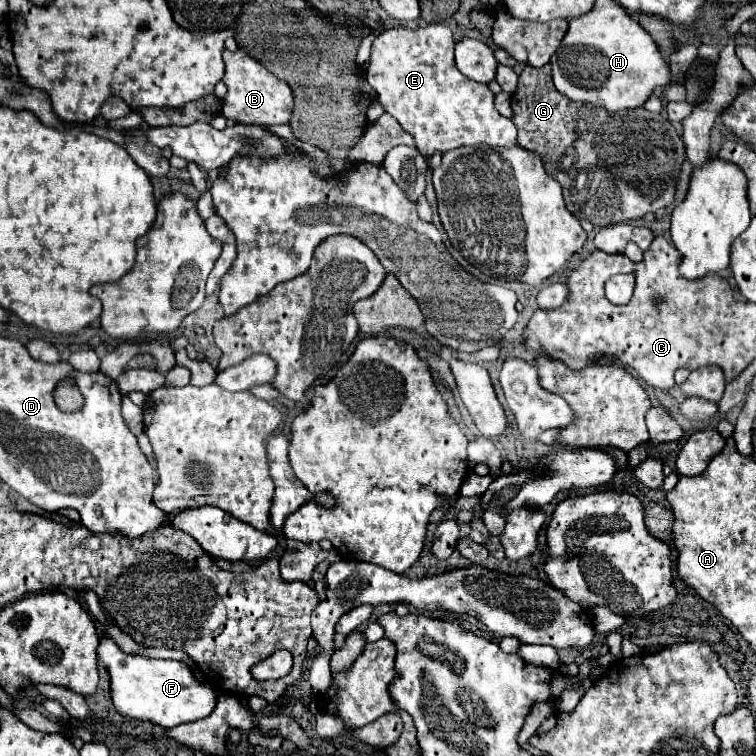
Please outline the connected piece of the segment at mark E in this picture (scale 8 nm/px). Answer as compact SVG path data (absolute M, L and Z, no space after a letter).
M430 24L420 30L410 28L392 28L384 30L372 44L370 66L366 70L368 84L376 90L378 102L382 108L392 114L400 126L416 138L416 148L422 156L432 156L434 150L446 152L458 146L514 146L516 144L516 126L512 120L500 116L494 108L494 94L486 84L478 84L466 78L454 64L454 36L452 30L444 24Z

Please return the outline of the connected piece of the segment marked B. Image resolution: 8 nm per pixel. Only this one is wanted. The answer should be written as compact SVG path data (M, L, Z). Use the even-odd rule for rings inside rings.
M224 50L222 58L226 64L224 84L228 86L222 114L226 118L236 118L240 124L258 124L258 126L288 124L292 106L294 106L294 96L290 86L284 80L274 78L274 74L270 74L258 60L250 58L242 50L236 50L236 52Z

